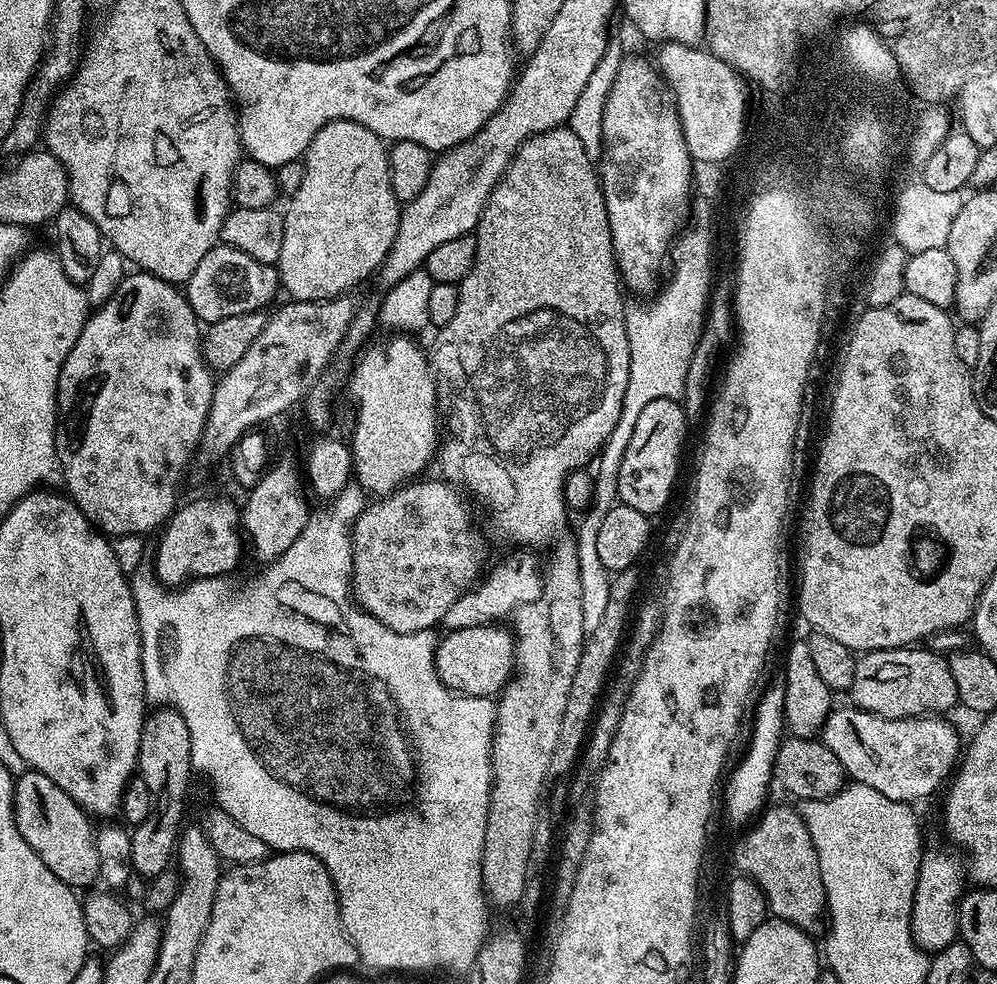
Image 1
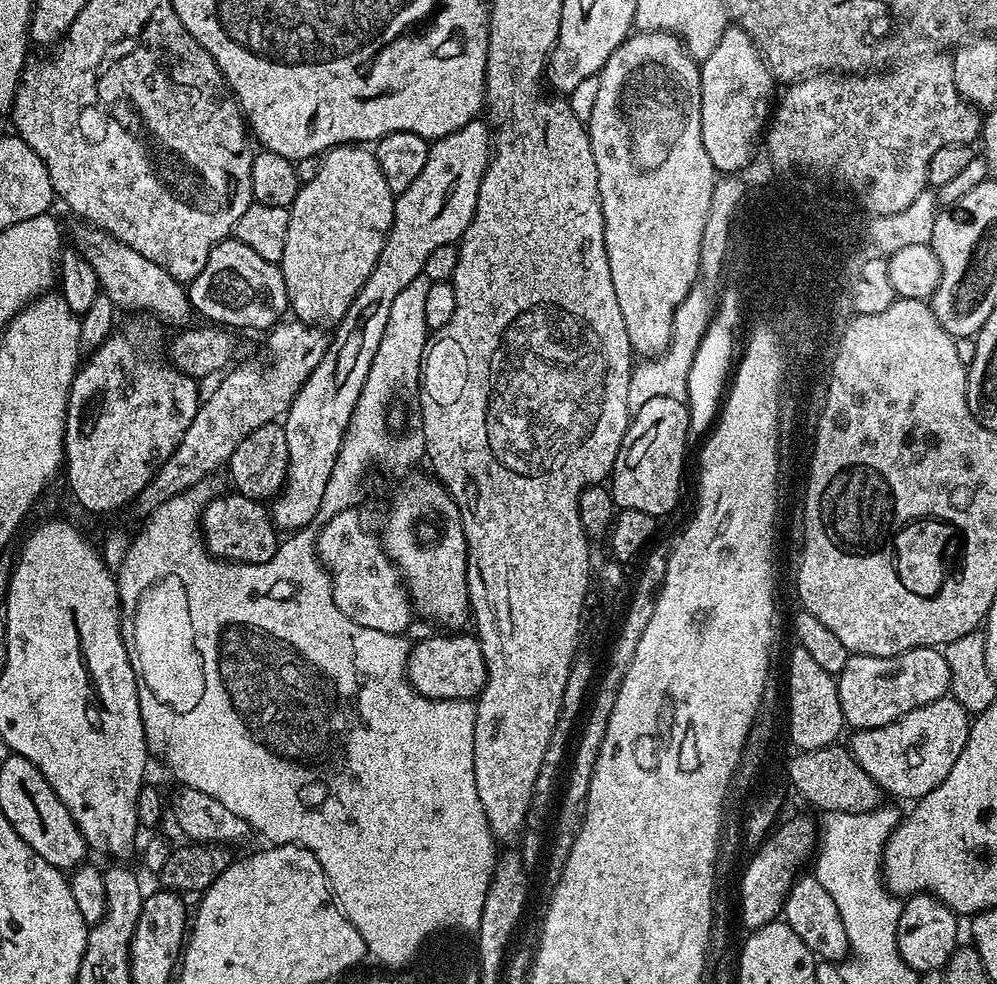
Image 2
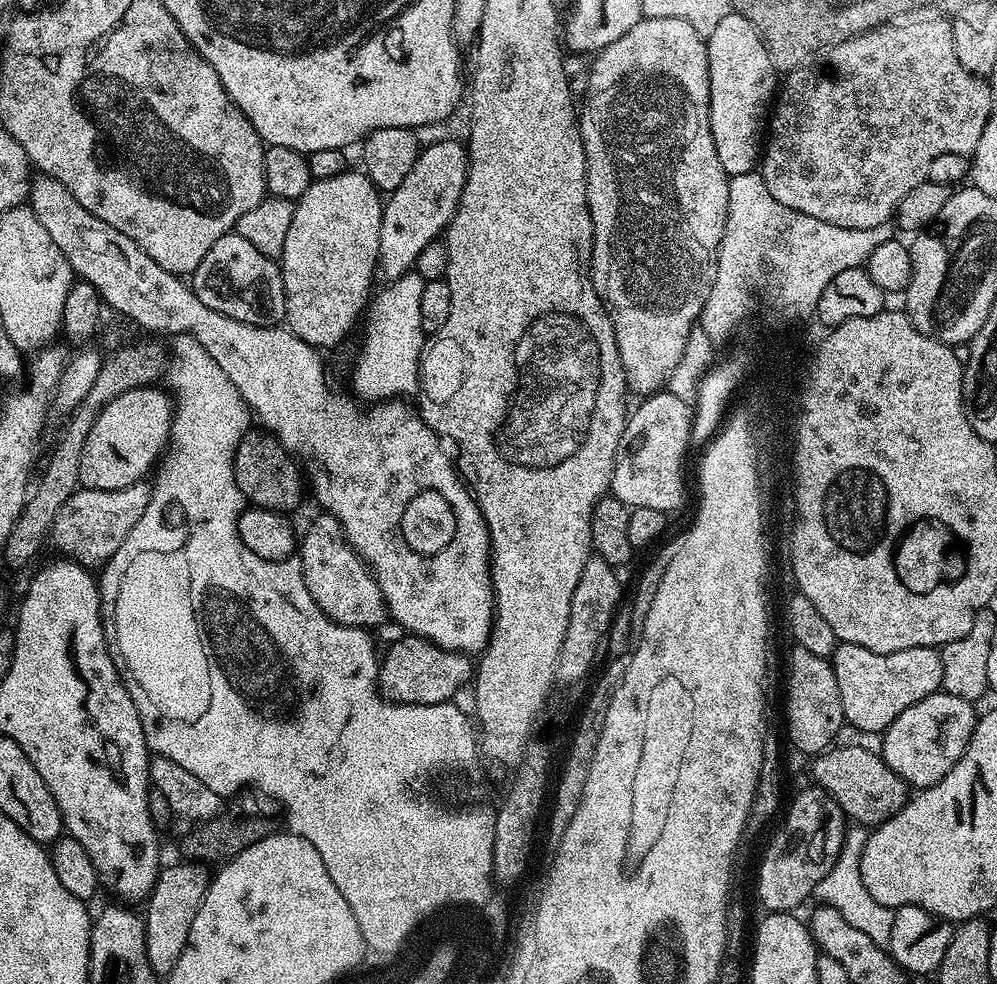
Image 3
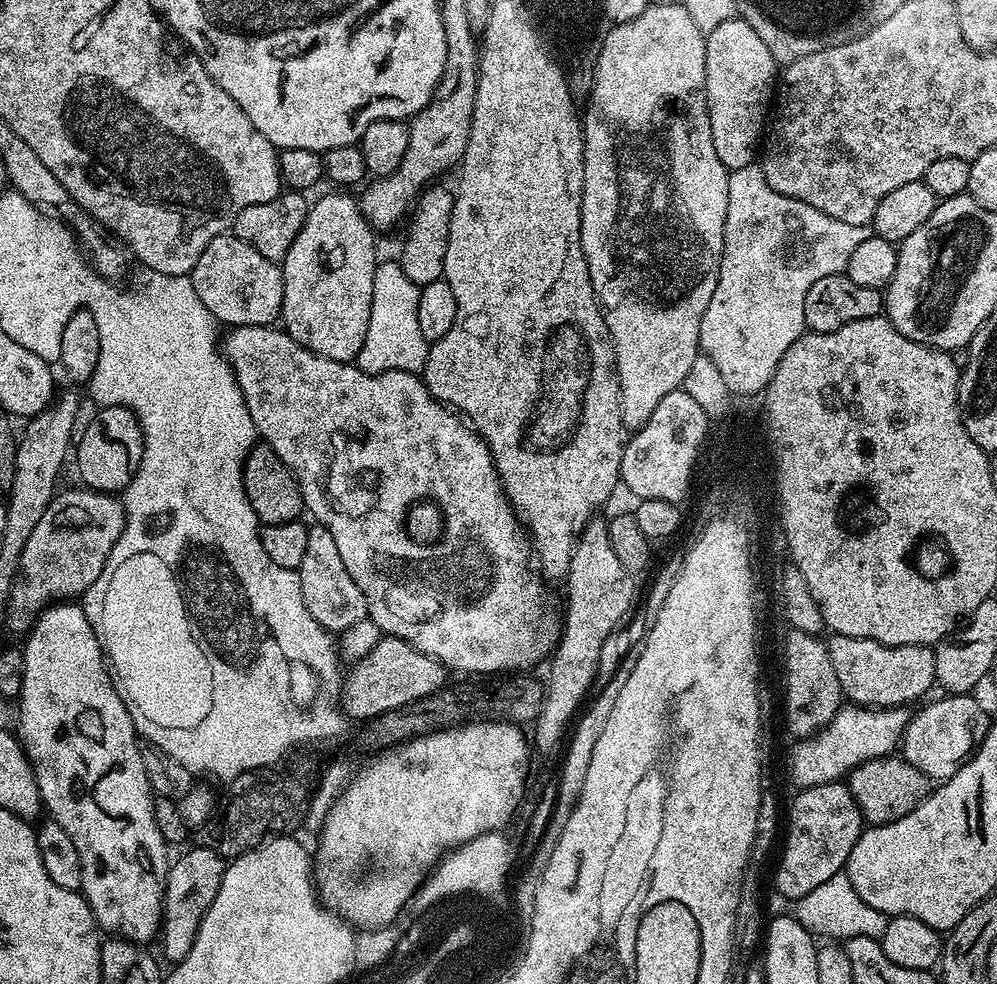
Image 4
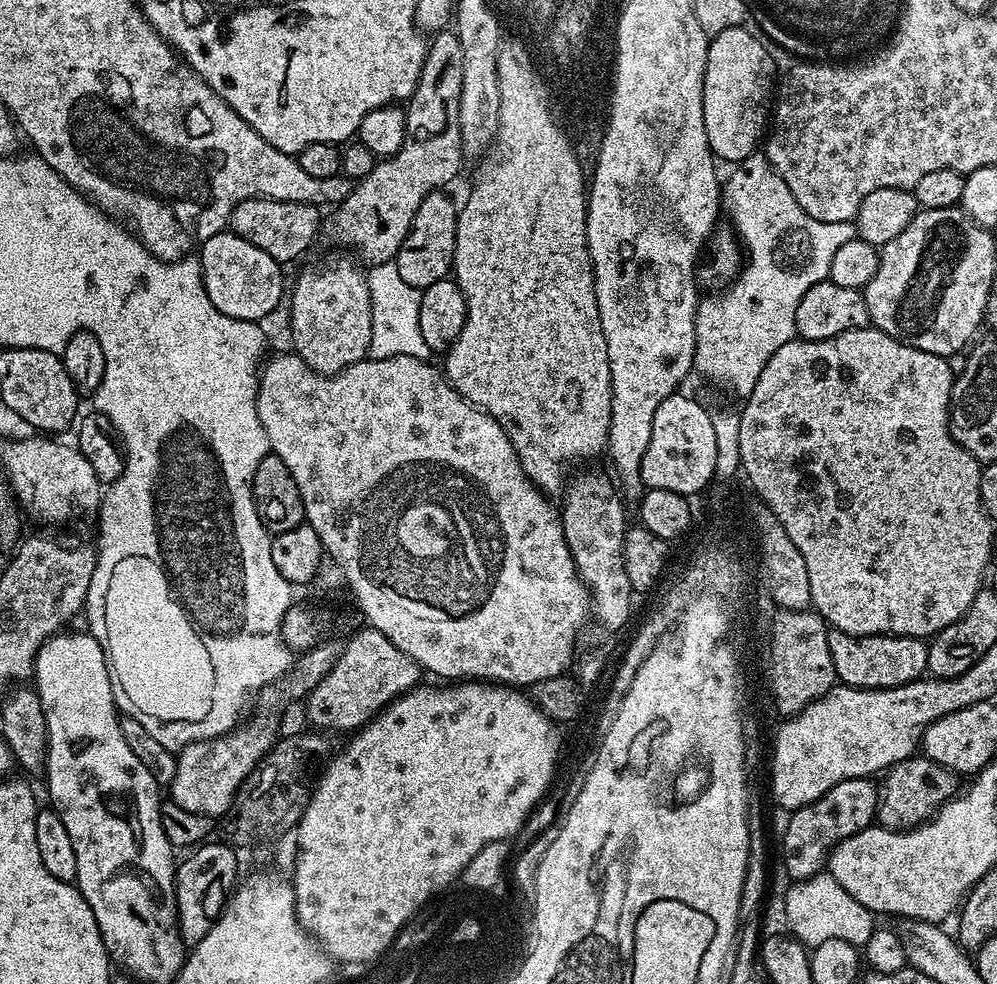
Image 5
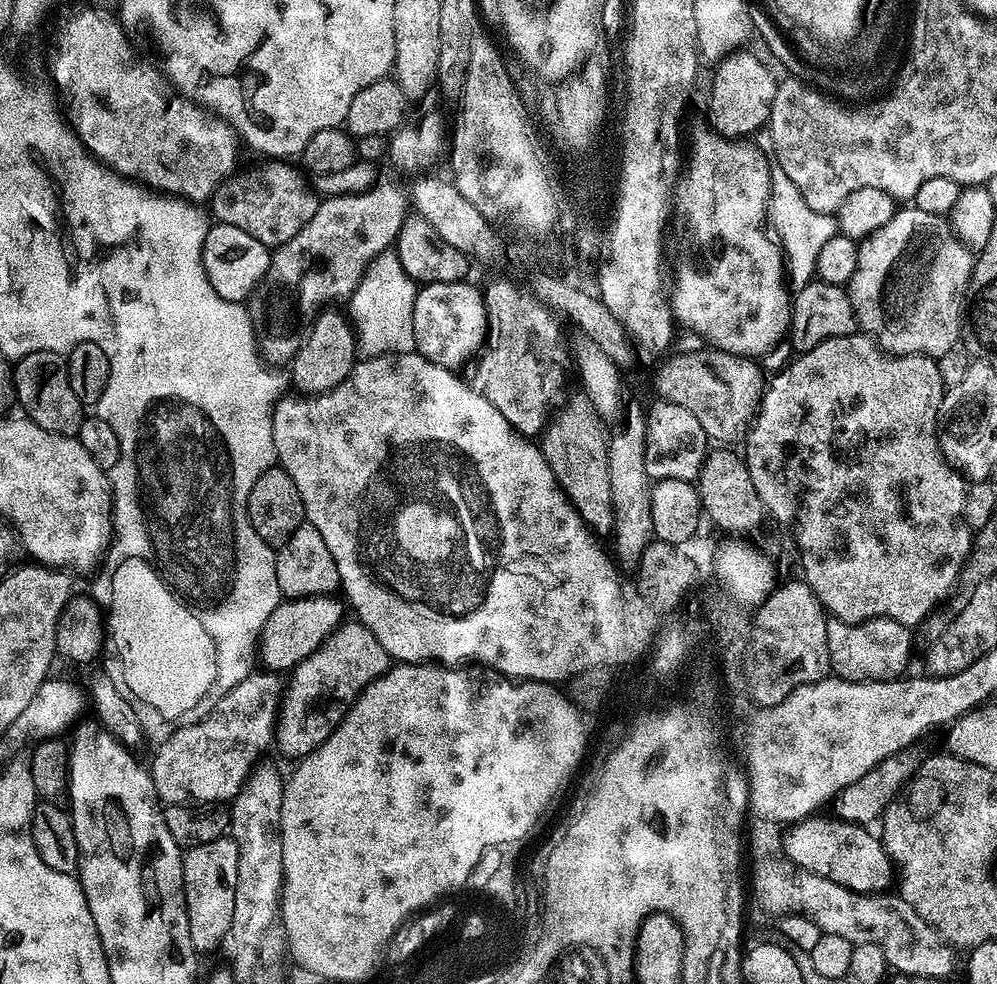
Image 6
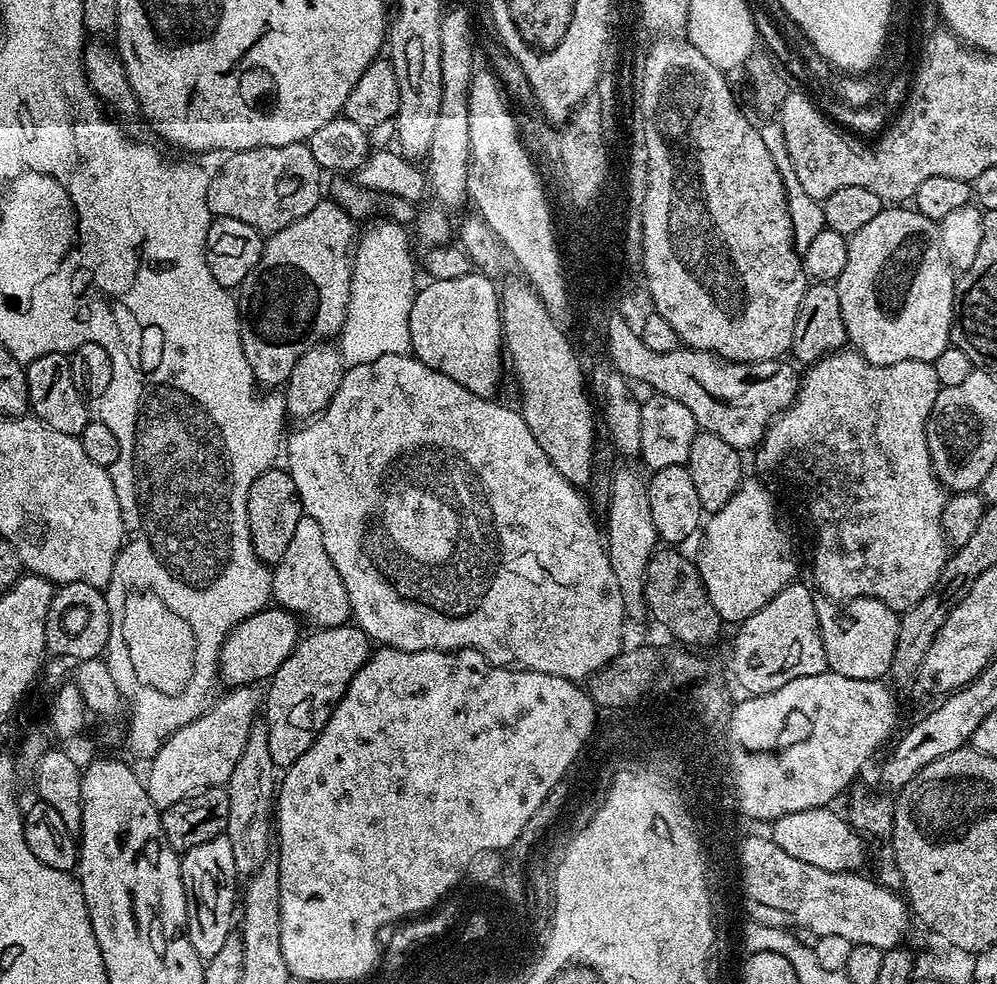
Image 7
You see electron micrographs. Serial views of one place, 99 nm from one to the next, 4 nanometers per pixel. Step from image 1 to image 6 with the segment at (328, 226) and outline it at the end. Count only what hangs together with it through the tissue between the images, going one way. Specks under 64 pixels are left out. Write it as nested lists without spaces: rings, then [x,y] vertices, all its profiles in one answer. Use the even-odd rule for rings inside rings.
[[[324,310],[311,321],[312,329],[300,341],[300,349],[290,361],[295,391],[300,394],[319,394],[338,386],[352,373],[358,359],[356,333],[349,317],[340,312]]]

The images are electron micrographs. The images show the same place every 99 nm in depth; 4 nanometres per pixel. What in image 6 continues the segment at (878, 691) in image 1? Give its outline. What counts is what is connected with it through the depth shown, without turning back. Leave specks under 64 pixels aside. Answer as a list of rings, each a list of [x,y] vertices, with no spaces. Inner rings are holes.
[[[875,616],[863,620],[860,624],[847,624],[835,618],[829,619],[826,626],[826,646],[830,650],[832,672],[841,680],[890,680],[909,671],[908,663],[912,660],[912,632],[907,624],[899,624],[885,616]]]

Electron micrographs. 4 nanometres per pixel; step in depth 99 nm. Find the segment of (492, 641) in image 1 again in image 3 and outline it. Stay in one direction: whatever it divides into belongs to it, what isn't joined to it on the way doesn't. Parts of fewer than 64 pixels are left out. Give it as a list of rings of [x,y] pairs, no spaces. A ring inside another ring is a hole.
[[[405,634],[402,642],[387,645],[382,656],[378,687],[385,700],[396,704],[446,704],[474,676],[474,660],[462,652],[447,652],[426,638]]]

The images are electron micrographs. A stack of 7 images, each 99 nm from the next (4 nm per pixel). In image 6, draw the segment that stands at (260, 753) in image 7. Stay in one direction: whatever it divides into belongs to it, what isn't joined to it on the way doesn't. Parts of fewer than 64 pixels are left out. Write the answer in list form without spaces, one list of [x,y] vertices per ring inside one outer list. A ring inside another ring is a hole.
[[[265,762],[257,763],[246,782],[240,788],[236,799],[230,804],[230,835],[232,841],[238,846],[238,882],[234,890],[234,918],[230,933],[230,952],[240,956],[240,964],[252,964],[252,948],[260,948],[264,933],[273,927],[280,907],[280,894],[282,889],[276,884],[276,864],[282,864],[282,838],[280,837],[280,811],[284,797],[282,776],[275,772]]]

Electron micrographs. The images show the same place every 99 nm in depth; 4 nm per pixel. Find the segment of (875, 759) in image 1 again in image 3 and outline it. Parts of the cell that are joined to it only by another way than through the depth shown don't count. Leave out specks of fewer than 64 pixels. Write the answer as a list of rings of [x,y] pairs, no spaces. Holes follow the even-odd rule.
[[[941,690],[922,698],[922,702],[914,702],[914,706],[910,706],[907,710],[902,710],[902,714],[894,718],[892,725],[884,729],[882,733],[884,741],[878,745],[878,751],[884,757],[886,766],[890,766],[890,770],[894,770],[894,774],[898,774],[913,789],[923,790],[937,784],[956,765],[958,758],[962,758],[974,734],[978,712],[972,708],[975,708],[973,701],[963,700]]]

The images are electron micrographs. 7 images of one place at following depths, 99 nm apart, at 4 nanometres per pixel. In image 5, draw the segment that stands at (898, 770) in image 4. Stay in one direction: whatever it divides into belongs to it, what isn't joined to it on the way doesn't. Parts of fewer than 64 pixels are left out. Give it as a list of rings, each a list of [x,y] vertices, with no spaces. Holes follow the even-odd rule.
[[[923,754],[913,755],[907,760],[898,762],[883,773],[884,785],[879,785],[880,802],[876,806],[876,820],[879,827],[907,830],[919,828],[935,816],[947,800],[957,795],[957,773],[943,768]]]

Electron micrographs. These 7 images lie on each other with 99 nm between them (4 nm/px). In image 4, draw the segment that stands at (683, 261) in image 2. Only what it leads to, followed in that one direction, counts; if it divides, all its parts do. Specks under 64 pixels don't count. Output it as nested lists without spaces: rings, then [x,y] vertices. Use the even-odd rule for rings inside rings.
[[[649,3],[648,9],[638,18],[626,20],[626,26],[613,32],[604,49],[601,60],[599,83],[596,85],[595,103],[588,118],[588,138],[584,142],[584,156],[588,161],[587,187],[585,199],[582,200],[582,250],[586,258],[586,266],[590,270],[590,282],[596,291],[596,298],[604,314],[604,321],[610,330],[612,345],[616,348],[616,373],[620,379],[620,409],[625,429],[641,428],[654,414],[658,402],[666,398],[666,394],[677,391],[683,385],[686,374],[690,374],[690,366],[694,366],[694,358],[701,355],[700,327],[702,314],[706,314],[706,306],[710,306],[710,298],[714,295],[714,286],[718,286],[720,263],[724,253],[724,231],[726,230],[726,206],[730,198],[728,173],[730,169],[722,166],[722,158],[718,158],[718,150],[714,150],[714,134],[710,134],[710,114],[708,98],[704,94],[706,82],[706,36],[700,31],[694,18],[680,3]]]

